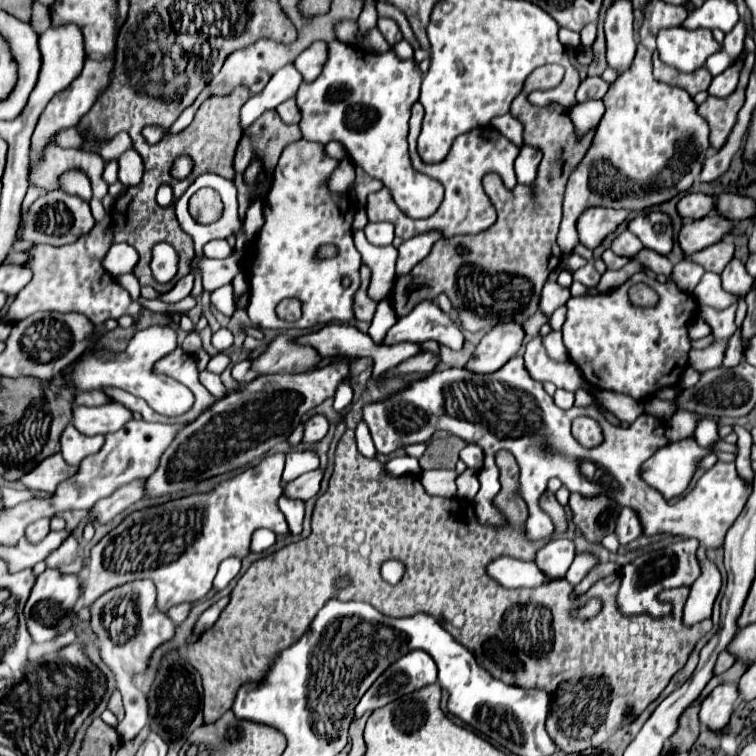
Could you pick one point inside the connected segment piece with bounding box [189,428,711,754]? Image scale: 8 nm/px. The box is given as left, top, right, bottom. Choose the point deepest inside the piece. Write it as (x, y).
(601, 673)

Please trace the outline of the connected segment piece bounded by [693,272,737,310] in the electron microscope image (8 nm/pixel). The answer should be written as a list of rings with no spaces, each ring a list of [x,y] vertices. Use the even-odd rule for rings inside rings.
[[[713,272],[703,274],[699,288],[695,288],[693,294],[695,294],[695,298],[699,298],[699,304],[705,304],[705,306],[711,306],[711,308],[717,308],[717,310],[723,310],[729,304],[737,302],[737,296],[723,292],[721,278]]]

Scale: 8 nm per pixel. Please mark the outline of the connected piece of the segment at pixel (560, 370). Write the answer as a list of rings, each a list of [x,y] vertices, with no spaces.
[[[535,336],[527,344],[525,368],[535,380],[553,382],[557,388],[571,390],[571,392],[575,392],[579,388],[579,384],[583,382],[583,376],[575,362],[571,362],[571,360],[559,362],[559,360],[549,358],[549,354],[543,346],[543,336]]]

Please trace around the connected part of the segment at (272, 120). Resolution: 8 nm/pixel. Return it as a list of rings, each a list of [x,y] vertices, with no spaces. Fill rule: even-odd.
[[[267,110],[251,126],[251,132],[243,136],[236,150],[234,169],[236,173],[244,172],[253,161],[251,160],[253,154],[257,154],[263,160],[263,168],[267,170],[267,176],[271,176],[285,146],[301,138],[303,134],[301,134],[299,125],[283,124],[275,110]],[[246,158],[250,160],[250,163],[246,163]]]

